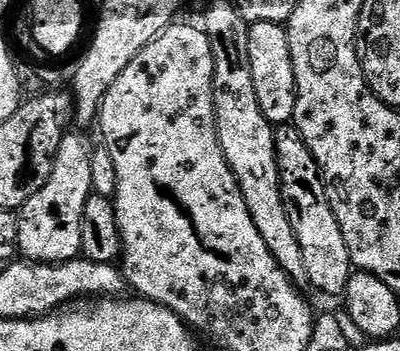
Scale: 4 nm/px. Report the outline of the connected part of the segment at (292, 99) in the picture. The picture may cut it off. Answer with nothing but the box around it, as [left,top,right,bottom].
[247,23,297,128]

